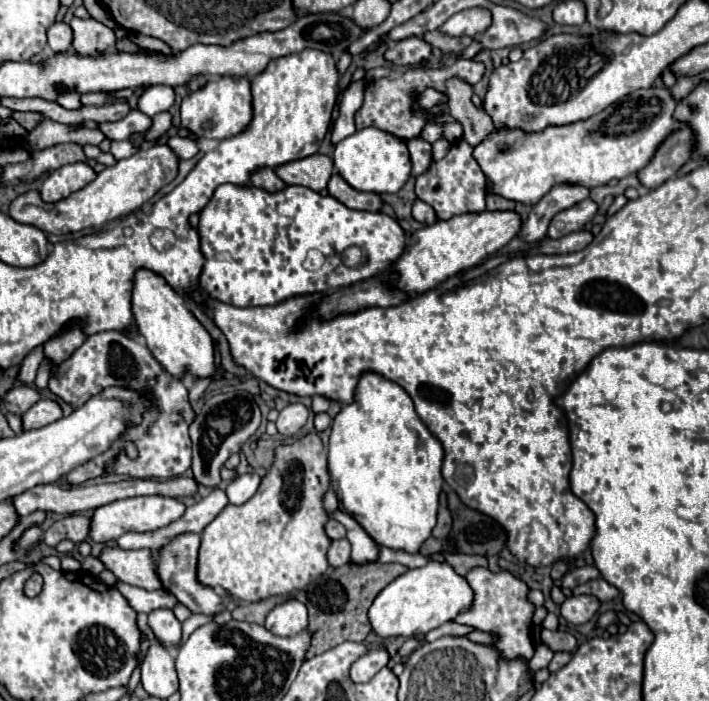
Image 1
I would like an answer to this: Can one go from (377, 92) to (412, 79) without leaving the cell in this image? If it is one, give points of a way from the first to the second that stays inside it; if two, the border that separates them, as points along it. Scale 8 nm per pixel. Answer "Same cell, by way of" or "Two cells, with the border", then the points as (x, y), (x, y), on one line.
Same cell, by way of (395, 85)

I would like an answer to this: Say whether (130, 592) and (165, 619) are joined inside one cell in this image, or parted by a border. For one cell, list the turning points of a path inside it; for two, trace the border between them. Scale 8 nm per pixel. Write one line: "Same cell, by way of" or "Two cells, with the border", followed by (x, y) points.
Two cells, with the border (148, 614), (154, 612), (156, 609), (164, 608), (172, 610)

